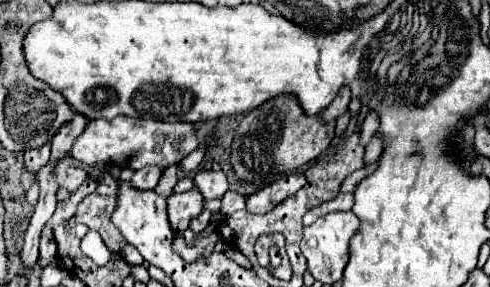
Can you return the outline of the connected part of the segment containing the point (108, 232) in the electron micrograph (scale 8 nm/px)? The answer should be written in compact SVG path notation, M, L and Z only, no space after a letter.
M107 173L99 181L97 191L87 195L77 209L77 223L83 223L89 229L101 233L105 245L111 251L119 251L125 241L121 237L121 231L111 223L111 213L115 207L117 207L117 179Z

